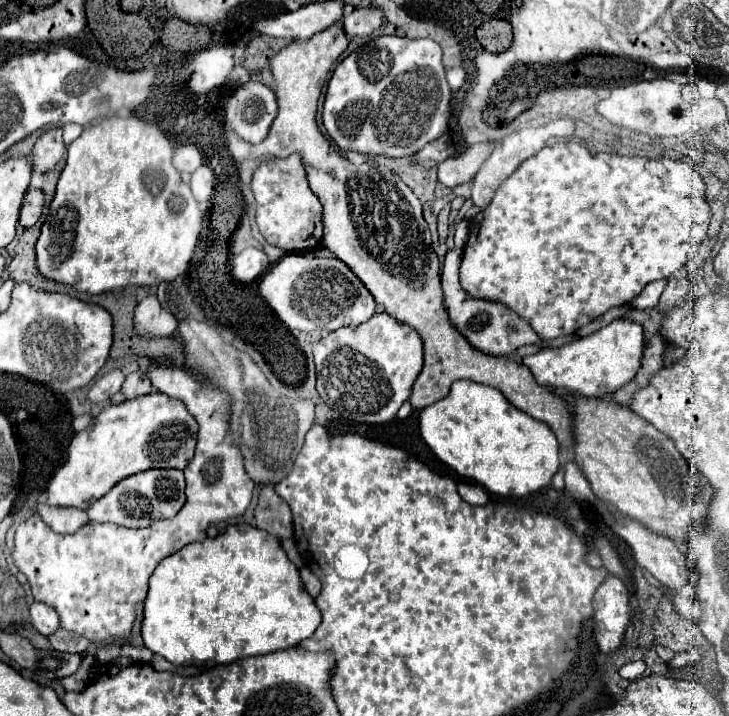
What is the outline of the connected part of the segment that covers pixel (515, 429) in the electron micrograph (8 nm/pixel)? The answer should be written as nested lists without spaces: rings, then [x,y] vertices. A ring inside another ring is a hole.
[[[455,381],[445,399],[421,411],[419,429],[443,463],[495,495],[529,495],[549,485],[559,469],[559,443],[551,427],[513,407],[493,387]]]

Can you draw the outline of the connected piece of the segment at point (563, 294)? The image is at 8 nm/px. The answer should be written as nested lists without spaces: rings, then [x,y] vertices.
[[[575,141],[555,143],[553,147],[543,147],[535,157],[527,159],[497,189],[489,207],[485,207],[483,211],[479,211],[475,215],[473,225],[471,225],[471,237],[463,251],[459,277],[461,277],[461,287],[469,293],[469,297],[507,305],[521,319],[525,319],[541,339],[555,339],[561,335],[575,333],[577,329],[581,329],[583,325],[589,325],[591,321],[595,321],[597,317],[601,317],[605,311],[609,311],[613,307],[631,303],[645,289],[647,283],[657,281],[657,279],[669,279],[677,269],[681,269],[687,263],[689,255],[707,237],[707,227],[709,227],[709,219],[711,219],[709,203],[705,201],[705,183],[703,183],[701,175],[683,161],[673,161],[673,159],[647,161],[641,157],[623,157],[621,155],[621,163],[617,163],[619,155],[613,155],[615,161],[609,163],[609,155],[611,153],[591,155],[583,145],[579,145]]]

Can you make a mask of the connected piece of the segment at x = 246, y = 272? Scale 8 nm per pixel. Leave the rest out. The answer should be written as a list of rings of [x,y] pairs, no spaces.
[[[247,247],[237,257],[233,257],[231,273],[235,279],[249,283],[255,281],[259,275],[263,275],[267,267],[269,267],[269,257],[257,247]]]

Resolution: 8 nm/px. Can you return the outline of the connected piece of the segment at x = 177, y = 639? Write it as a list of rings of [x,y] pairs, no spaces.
[[[239,523],[229,525],[217,539],[191,543],[163,559],[163,565],[157,565],[149,581],[141,633],[149,651],[176,667],[201,666],[211,661],[215,666],[295,647],[299,641],[311,637],[319,623],[321,613],[307,593],[297,567],[281,549],[279,539],[257,527]]]

